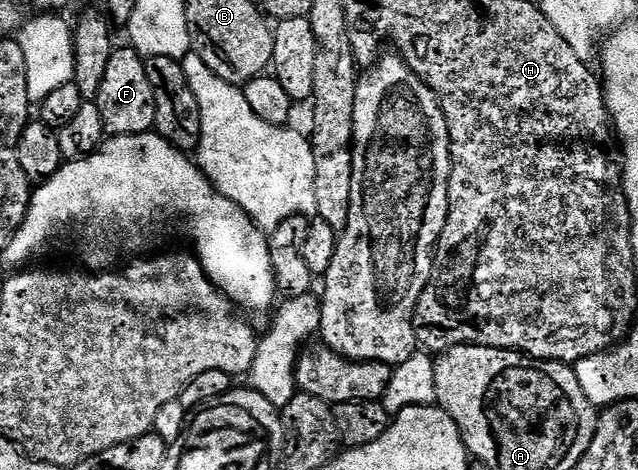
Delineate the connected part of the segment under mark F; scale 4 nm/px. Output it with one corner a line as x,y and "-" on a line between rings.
131,46
114,49
95,101
103,118
106,135
110,137
144,134
154,127
154,92
148,83
145,61

